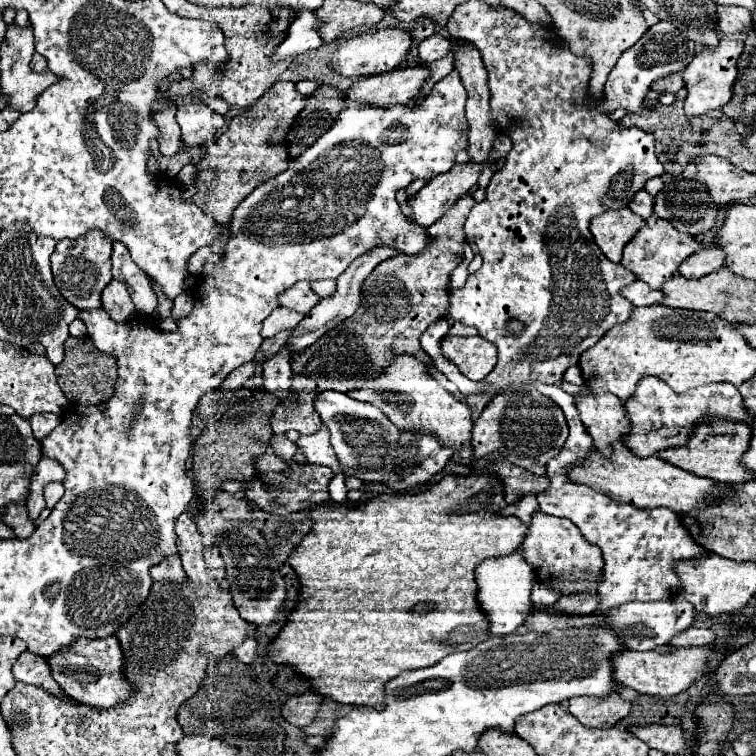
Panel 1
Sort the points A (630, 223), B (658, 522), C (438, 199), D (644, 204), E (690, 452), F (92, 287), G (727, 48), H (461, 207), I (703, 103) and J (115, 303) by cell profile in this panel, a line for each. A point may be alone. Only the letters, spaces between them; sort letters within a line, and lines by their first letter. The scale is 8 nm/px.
A
B
C
D
E
F
G I
H
J

